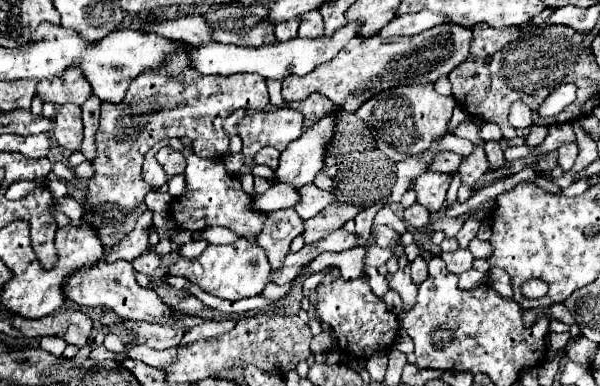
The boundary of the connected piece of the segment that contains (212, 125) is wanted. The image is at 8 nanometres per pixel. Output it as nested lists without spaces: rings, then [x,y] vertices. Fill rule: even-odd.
[[[185,52],[173,54],[165,68],[157,72],[143,72],[133,80],[127,96],[121,104],[103,104],[101,126],[97,130],[97,158],[93,160],[95,176],[87,182],[89,186],[89,206],[115,204],[125,212],[131,212],[143,204],[145,194],[151,190],[141,178],[143,156],[147,150],[163,138],[187,136],[193,140],[193,150],[201,158],[221,158],[227,152],[229,136],[223,130],[223,120],[239,110],[265,110],[269,104],[265,78],[257,74],[233,74],[233,76],[197,76],[189,72],[189,56]],[[175,94],[175,106],[173,106]],[[147,106],[153,110],[147,114]],[[171,108],[171,110],[159,110]],[[115,110],[145,110],[141,116],[115,114]]]

